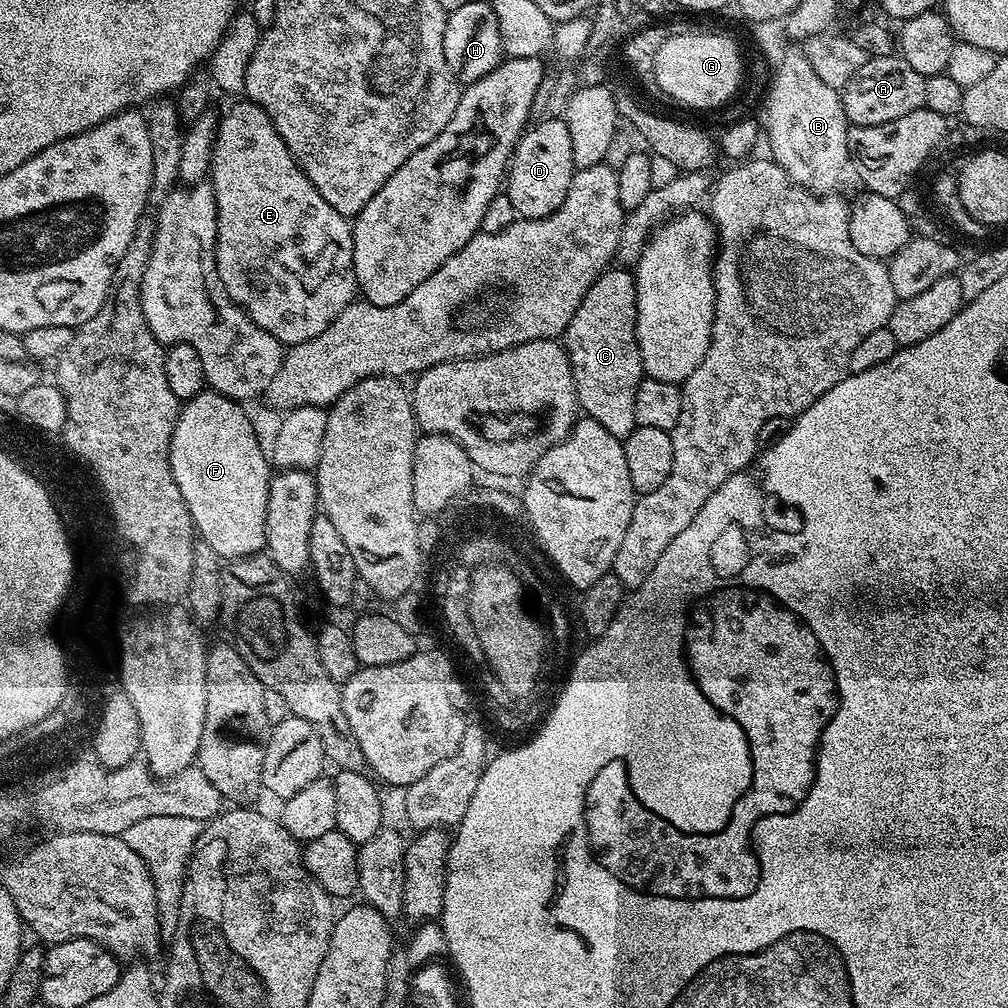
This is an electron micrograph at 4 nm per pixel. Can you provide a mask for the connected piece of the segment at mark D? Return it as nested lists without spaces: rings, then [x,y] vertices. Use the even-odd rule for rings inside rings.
[[[563,118],[544,120],[541,124],[533,123],[520,137],[512,149],[510,167],[506,173],[506,195],[514,202],[517,217],[526,220],[541,220],[558,210],[566,202],[566,194],[572,185],[572,173],[577,171],[574,166],[574,153],[570,147],[570,130],[566,130]]]

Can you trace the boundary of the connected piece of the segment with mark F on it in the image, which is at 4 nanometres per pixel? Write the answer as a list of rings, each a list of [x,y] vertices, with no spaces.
[[[211,390],[199,392],[195,398],[187,401],[181,407],[180,417],[176,420],[174,434],[170,442],[170,470],[174,474],[174,482],[178,482],[178,490],[182,490],[182,498],[188,507],[188,513],[192,516],[192,523],[199,539],[210,546],[225,561],[241,560],[244,556],[254,556],[263,553],[266,548],[265,540],[267,538],[267,500],[270,471],[270,460],[266,455],[266,448],[260,445],[260,440],[256,437],[256,428],[252,425],[252,420],[243,412],[241,405],[237,401],[226,398],[222,394]]]

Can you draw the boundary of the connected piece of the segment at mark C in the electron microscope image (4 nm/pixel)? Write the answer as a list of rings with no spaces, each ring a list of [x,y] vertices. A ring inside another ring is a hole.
[[[609,267],[593,282],[590,290],[586,290],[564,331],[562,343],[570,358],[579,411],[587,419],[598,422],[598,426],[610,430],[610,434],[621,438],[631,434],[638,426],[634,418],[634,398],[645,375],[636,341],[636,277],[627,267]]]

